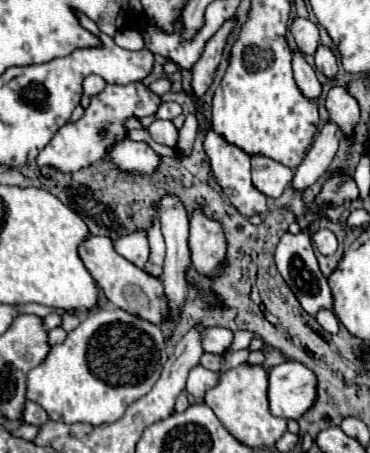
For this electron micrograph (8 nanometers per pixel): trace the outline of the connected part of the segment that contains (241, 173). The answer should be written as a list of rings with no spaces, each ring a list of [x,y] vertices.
[[[207,131],[205,139],[203,139],[203,149],[207,153],[209,159],[209,167],[211,173],[217,181],[217,185],[221,187],[221,195],[229,199],[229,203],[245,217],[253,217],[253,215],[261,215],[267,211],[267,197],[263,193],[259,193],[253,185],[251,185],[251,177],[249,177],[249,155],[245,151],[241,151],[239,147],[227,143],[225,139],[221,139],[221,135],[217,135],[215,131]]]

